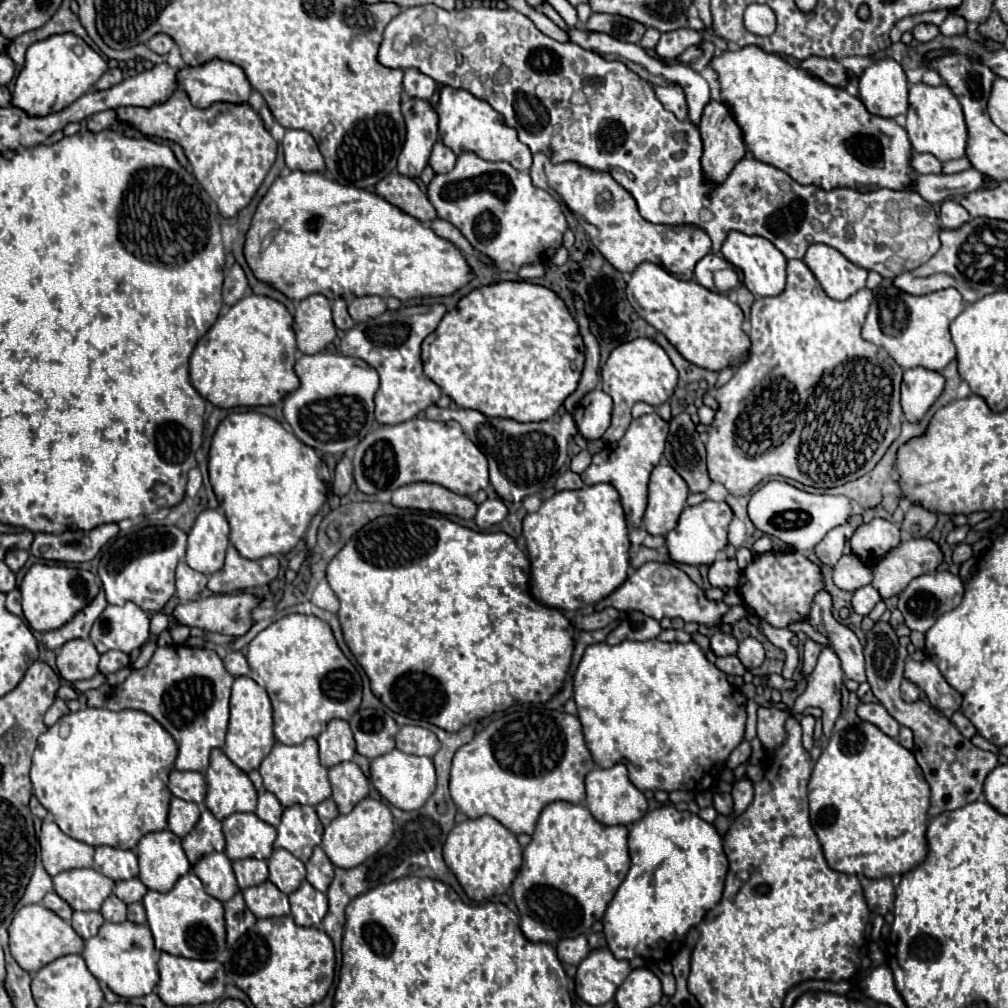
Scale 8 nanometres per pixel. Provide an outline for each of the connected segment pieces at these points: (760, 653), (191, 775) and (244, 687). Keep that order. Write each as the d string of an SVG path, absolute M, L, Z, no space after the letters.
M746 638L746 640L742 640L736 656L740 658L740 662L742 662L748 670L762 666L762 662L764 662L764 658L766 658L766 656L764 656L764 648L762 648L762 644L760 644L756 638Z
M172 770L168 788L176 798L196 802L196 804L202 804L206 796L206 780L204 780L204 774L200 772Z
M238 676L232 684L230 698L230 724L226 732L224 754L244 772L256 770L266 754L272 750L276 738L272 732L272 706L266 690L248 676Z

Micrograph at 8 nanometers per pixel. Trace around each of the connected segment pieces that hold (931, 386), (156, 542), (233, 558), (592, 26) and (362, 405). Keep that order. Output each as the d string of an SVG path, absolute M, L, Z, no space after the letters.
M910 368L902 380L902 410L908 422L918 422L942 394L944 378L926 368Z
M144 526L128 536L116 538L102 554L98 576L108 604L134 602L144 612L160 612L176 594L174 570L186 554L186 532L176 526Z
M230 546L226 552L226 564L222 570L210 576L208 590L212 590L214 594L230 594L236 590L268 584L276 576L278 576L276 556L248 560L248 558L242 558L234 546Z
M592 14L586 28L590 32L610 34L612 38L618 38L620 42L632 42L632 44L638 44L646 32L644 24L624 16L612 16L612 14Z
M330 352L302 356L294 370L300 378L300 388L284 398L284 418L294 434L304 444L328 454L352 450L374 426L374 394L380 386L378 372L360 358Z

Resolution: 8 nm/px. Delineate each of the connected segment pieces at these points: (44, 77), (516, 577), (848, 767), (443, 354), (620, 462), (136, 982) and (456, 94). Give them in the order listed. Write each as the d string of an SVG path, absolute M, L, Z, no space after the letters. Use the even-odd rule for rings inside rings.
M56 34L42 42L34 42L26 52L26 64L16 78L12 92L12 106L24 110L28 116L46 116L64 110L86 94L94 82L108 70L104 58L94 52L82 38L74 34Z
M398 510L394 516L380 516L356 532L350 542L332 558L326 570L328 584L340 600L338 618L342 624L344 640L370 678L372 692L392 712L408 716L412 720L430 722L446 732L458 732L474 720L482 720L494 712L502 712L514 702L540 702L552 700L564 686L564 678L574 652L574 626L558 608L540 604L530 592L530 562L516 542L504 532L474 532L458 526L446 518L430 516L420 510Z
M870 722L836 730L808 782L810 822L828 866L872 880L902 876L926 858L930 788L914 754Z
M496 282L490 286L482 286L472 290L470 294L466 294L464 298L460 298L458 306L450 312L444 314L444 318L440 320L438 328L422 342L422 362L424 362L424 374L440 386L440 390L444 394L448 394L460 408L474 408L486 416L500 416L500 418L512 418L518 422L540 422L540 420L548 420L556 414L556 410L562 406L562 402L576 390L580 374L582 374L582 366L584 366L584 342L578 330L576 320L572 318L572 314L568 312L564 300L554 294L550 288L544 288L540 284L532 284L532 282Z
M656 412L640 416L640 418L632 420L632 424L628 426L622 440L608 444L602 452L594 454L592 464L580 474L580 478L586 486L598 484L598 482L612 484L620 494L626 520L634 528L638 528L642 522L642 516L646 510L646 492L648 492L650 472L662 458L662 452L666 446L666 436L668 436L668 422L664 418L660 418Z
M104 922L100 932L86 940L82 958L88 966L88 970L100 980L104 982L114 994L124 996L124 998L140 998L150 994L160 976L158 976L158 958L160 952L154 946L154 938L150 934L148 926L134 926L132 922L122 922L122 924L114 924L114 922Z
M444 86L440 90L440 102L438 102L436 112L440 116L442 144L448 146L456 156L462 152L474 152L476 156L484 160L494 160L494 162L502 160L502 162L512 164L516 170L530 170L532 166L530 148L518 140L516 130L510 130L502 122L502 116L488 102L474 98L466 90Z

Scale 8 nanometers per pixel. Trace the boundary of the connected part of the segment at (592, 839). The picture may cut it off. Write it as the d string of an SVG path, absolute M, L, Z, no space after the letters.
M548 804L538 818L532 842L524 848L524 864L512 882L522 932L532 942L550 944L586 934L596 920L602 920L628 868L626 826L604 826L582 804Z

